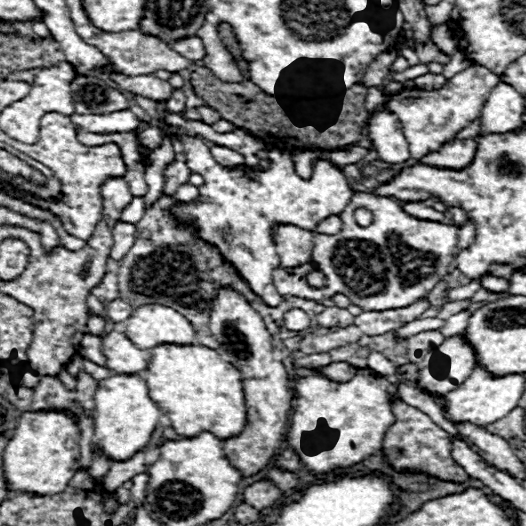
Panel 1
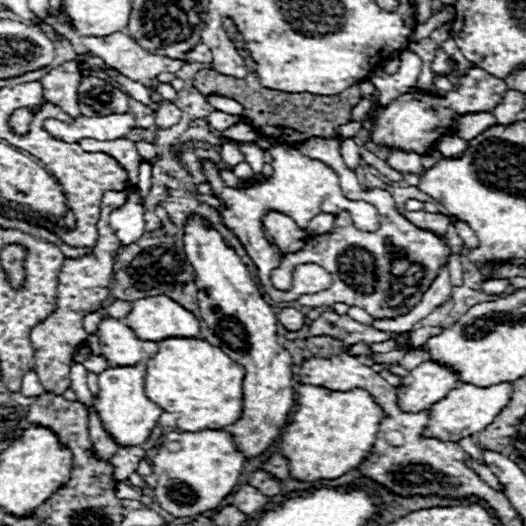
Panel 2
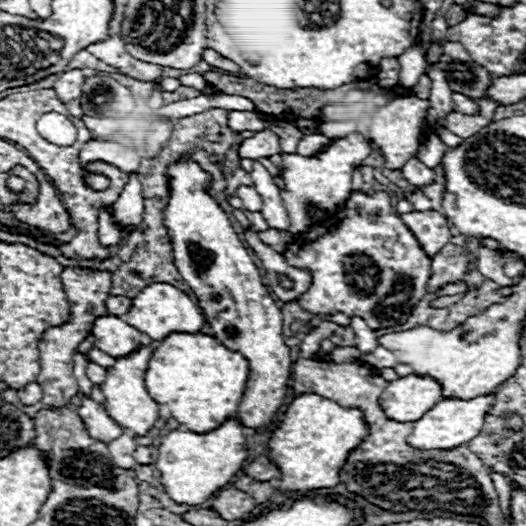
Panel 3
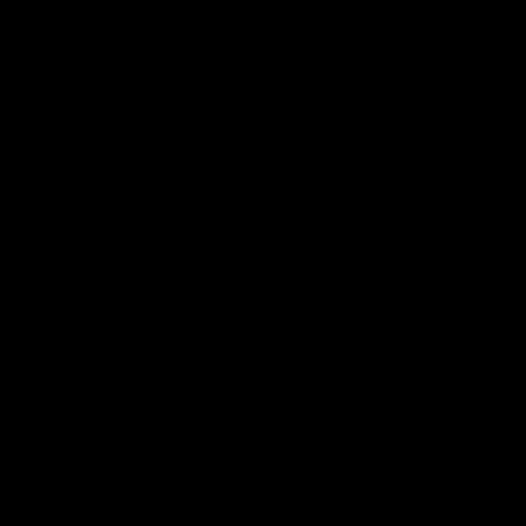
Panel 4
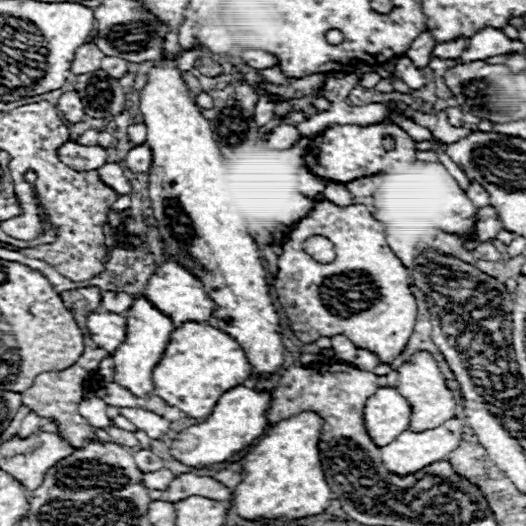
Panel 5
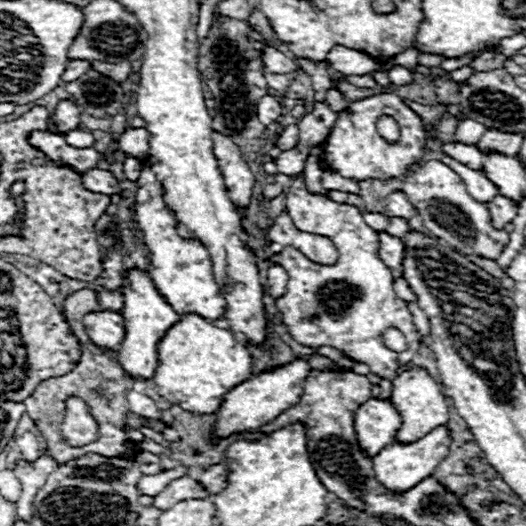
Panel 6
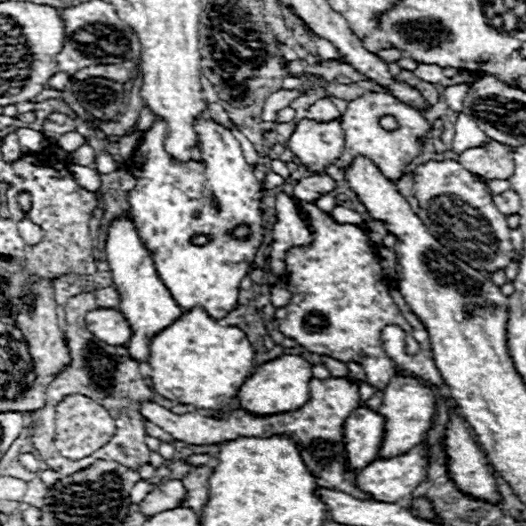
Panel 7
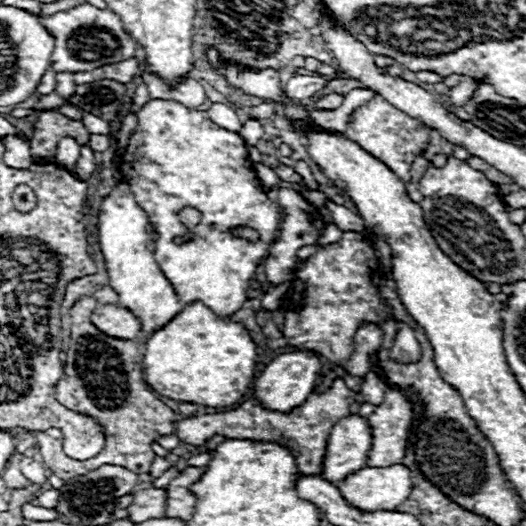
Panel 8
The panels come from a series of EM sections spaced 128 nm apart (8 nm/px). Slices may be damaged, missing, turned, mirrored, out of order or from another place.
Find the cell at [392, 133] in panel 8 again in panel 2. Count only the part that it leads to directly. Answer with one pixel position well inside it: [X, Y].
[300, 188]

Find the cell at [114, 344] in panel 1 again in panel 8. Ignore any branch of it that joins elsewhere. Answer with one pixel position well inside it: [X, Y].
[117, 321]

